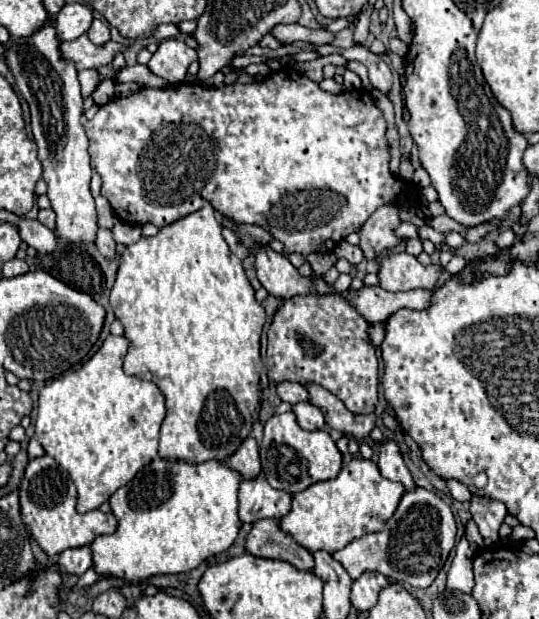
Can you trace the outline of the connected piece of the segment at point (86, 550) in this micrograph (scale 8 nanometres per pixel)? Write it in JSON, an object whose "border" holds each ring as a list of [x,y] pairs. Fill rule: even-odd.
{"border":[[[76,547],[76,549],[66,549],[64,553],[58,555],[58,567],[62,573],[68,575],[82,575],[86,569],[92,567],[92,555],[90,547]]]}

